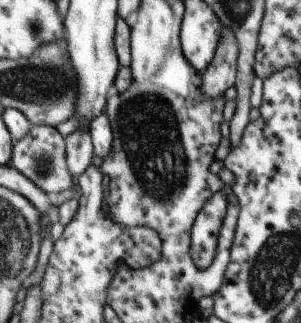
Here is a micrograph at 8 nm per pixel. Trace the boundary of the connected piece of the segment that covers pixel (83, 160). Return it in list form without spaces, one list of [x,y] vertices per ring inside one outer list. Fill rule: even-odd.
[[[82,127],[65,138],[67,169],[71,177],[78,178],[87,169],[94,155],[93,141],[89,129]]]

